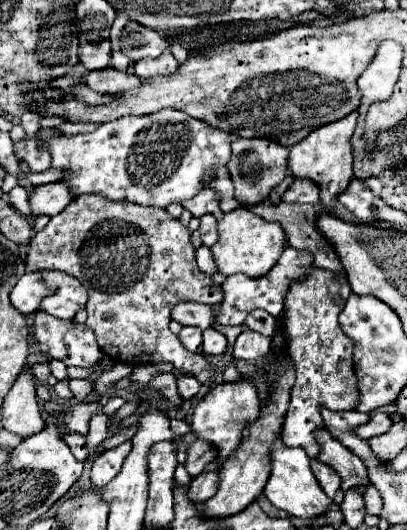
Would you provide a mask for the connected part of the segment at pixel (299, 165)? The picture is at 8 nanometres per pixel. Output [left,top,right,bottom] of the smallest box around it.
[287,113,357,211]

